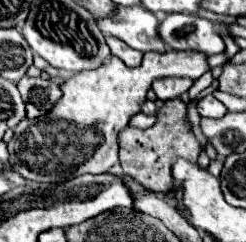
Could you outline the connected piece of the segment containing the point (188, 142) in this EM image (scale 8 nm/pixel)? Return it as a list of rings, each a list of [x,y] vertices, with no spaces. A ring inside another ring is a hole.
[[[173,98],[173,100],[167,100],[157,110],[157,122],[151,128],[139,130],[139,128],[127,126],[119,134],[119,162],[121,162],[123,174],[137,178],[139,184],[147,186],[147,190],[159,194],[165,200],[169,198],[169,190],[173,186],[173,176],[171,176],[173,162],[177,158],[197,162],[201,152],[199,142],[183,124],[185,114],[187,114],[187,104],[183,104],[179,98]]]

